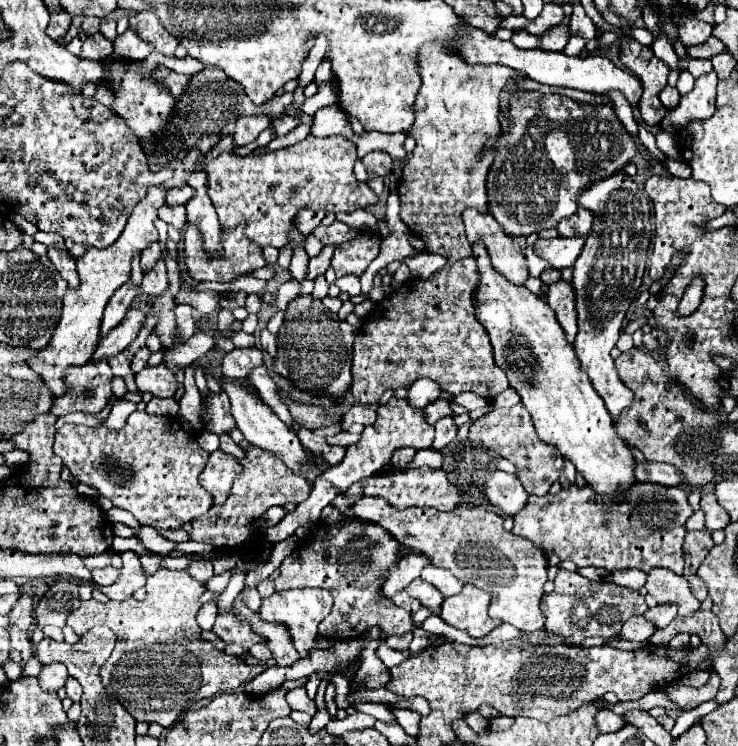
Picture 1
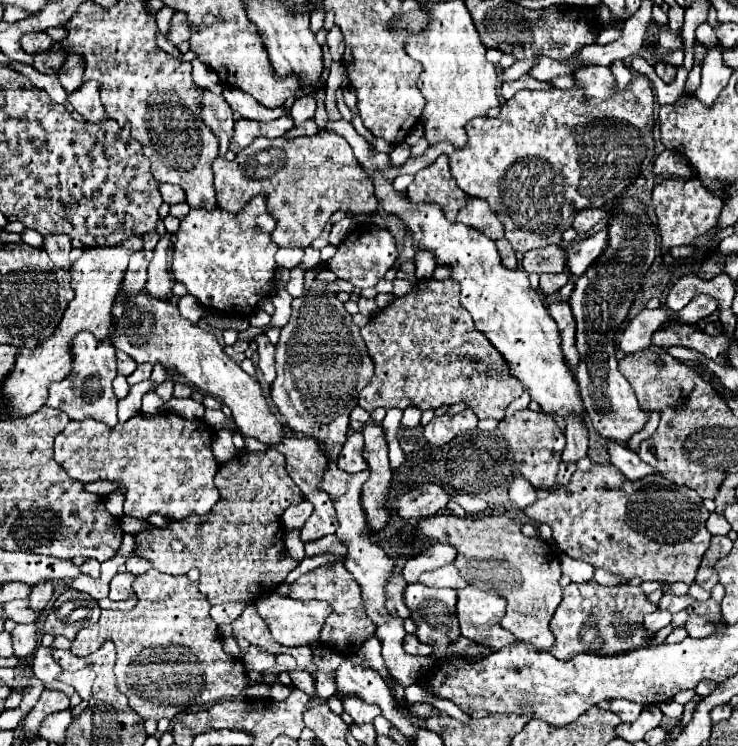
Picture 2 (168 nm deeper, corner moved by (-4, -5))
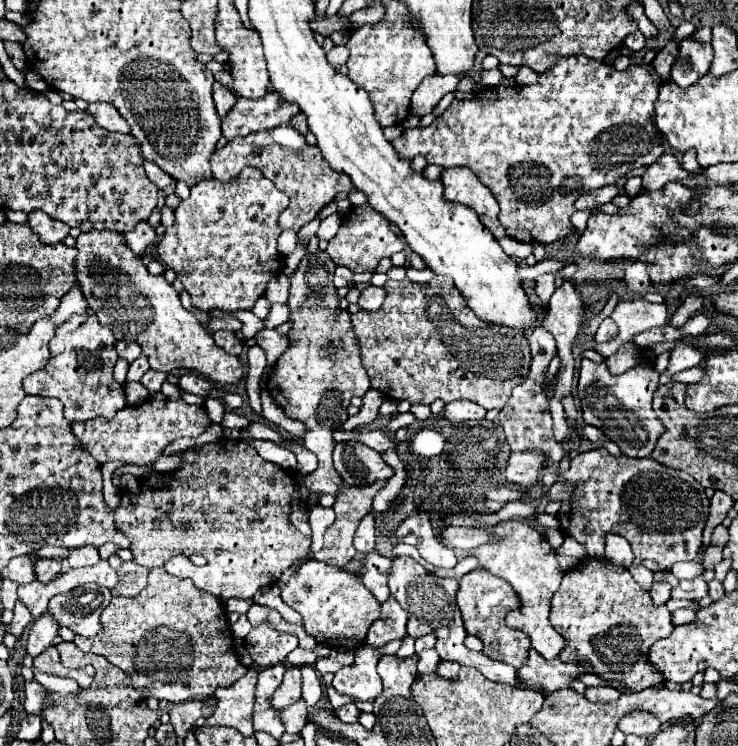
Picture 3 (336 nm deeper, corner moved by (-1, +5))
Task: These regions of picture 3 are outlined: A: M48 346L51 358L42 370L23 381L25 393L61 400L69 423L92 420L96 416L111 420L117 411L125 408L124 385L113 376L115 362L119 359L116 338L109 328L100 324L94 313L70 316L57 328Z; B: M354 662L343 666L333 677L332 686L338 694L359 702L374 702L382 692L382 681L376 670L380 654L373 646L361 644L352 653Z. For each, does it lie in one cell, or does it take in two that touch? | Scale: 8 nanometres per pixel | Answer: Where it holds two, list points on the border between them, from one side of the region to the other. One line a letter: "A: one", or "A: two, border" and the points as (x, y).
A: one
B: one

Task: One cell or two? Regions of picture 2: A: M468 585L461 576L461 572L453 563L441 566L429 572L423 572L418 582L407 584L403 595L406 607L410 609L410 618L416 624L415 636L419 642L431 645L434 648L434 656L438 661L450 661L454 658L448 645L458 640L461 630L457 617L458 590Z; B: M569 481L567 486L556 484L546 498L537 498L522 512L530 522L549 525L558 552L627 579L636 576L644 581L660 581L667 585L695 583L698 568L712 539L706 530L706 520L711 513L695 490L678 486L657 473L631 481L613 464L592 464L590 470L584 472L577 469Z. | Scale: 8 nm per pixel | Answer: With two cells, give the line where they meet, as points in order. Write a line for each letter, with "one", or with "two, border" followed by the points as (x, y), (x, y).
A: two, border (419, 581), (433, 587), (452, 587), (457, 591)
B: one

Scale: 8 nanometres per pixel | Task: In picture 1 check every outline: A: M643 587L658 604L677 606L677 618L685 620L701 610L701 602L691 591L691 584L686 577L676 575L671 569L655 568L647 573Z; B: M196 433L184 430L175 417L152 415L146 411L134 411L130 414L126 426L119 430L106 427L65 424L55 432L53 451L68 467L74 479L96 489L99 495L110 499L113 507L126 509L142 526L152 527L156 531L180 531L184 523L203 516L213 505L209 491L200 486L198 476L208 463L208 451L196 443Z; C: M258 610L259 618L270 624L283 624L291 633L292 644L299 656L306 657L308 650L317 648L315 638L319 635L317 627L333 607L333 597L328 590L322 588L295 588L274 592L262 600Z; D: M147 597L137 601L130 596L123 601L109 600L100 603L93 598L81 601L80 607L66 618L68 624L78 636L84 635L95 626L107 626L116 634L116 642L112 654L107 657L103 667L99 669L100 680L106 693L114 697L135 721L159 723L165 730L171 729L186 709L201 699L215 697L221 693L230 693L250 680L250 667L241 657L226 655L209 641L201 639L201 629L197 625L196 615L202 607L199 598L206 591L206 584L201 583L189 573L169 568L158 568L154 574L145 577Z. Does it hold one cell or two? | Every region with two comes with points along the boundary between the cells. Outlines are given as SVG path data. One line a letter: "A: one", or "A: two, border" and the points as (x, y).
A: one
B: one
C: one
D: one

